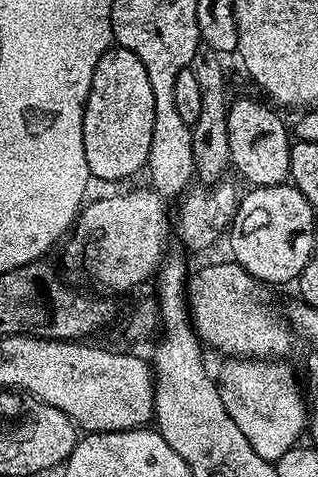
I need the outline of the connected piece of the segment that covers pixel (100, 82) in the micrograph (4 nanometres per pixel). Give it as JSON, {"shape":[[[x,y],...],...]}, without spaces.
{"shape":[[[111,47],[99,59],[95,67],[95,75],[91,79],[91,91],[87,95],[85,114],[83,115],[83,151],[87,151],[87,167],[94,178],[101,181],[121,181],[124,177],[133,177],[137,172],[144,170],[147,166],[147,155],[151,151],[151,127],[155,127],[155,94],[151,91],[151,79],[147,79],[147,67],[131,51],[120,47]]]}

